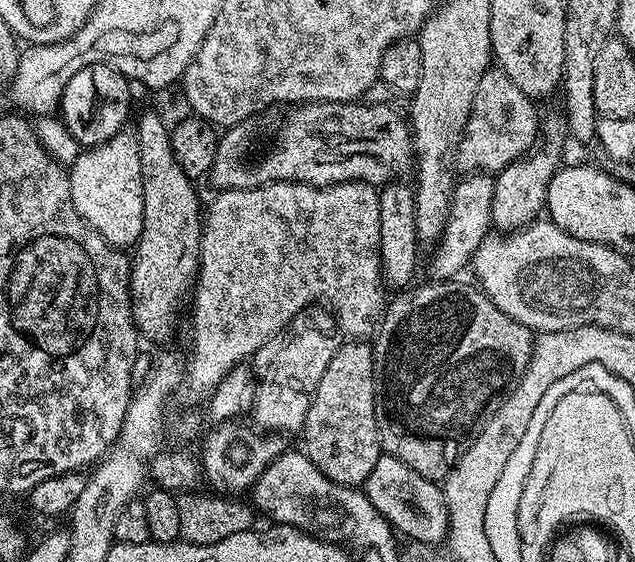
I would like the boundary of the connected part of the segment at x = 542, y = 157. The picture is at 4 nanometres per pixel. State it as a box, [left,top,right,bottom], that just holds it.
[491,114,567,229]

